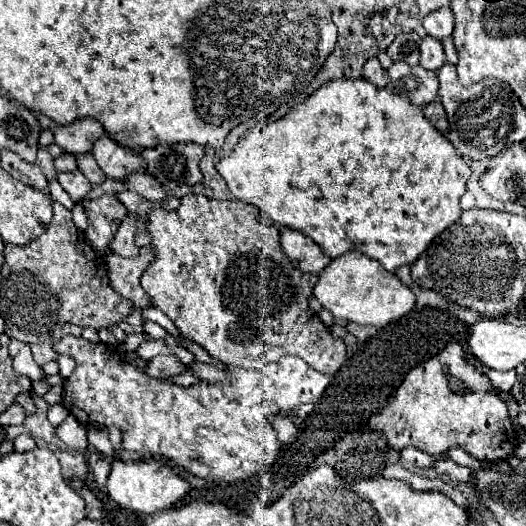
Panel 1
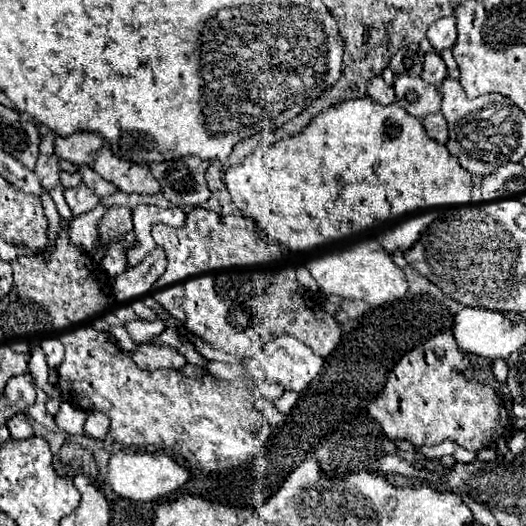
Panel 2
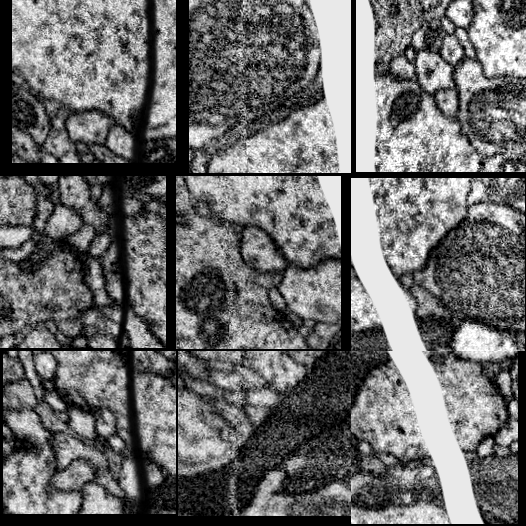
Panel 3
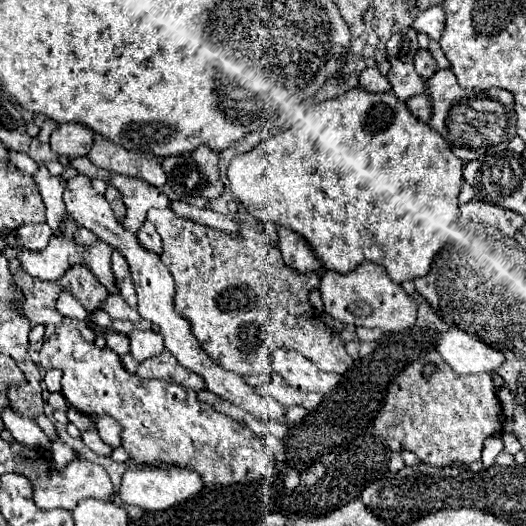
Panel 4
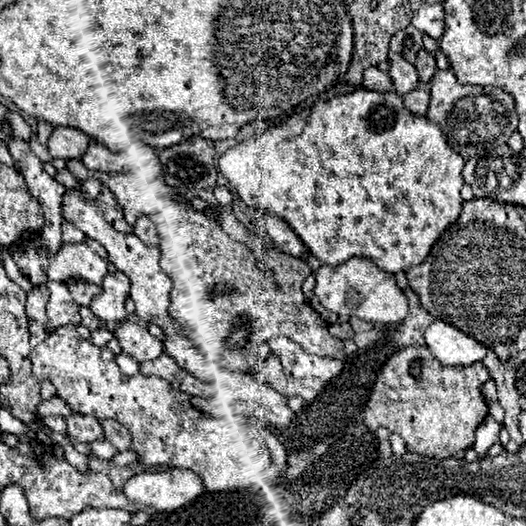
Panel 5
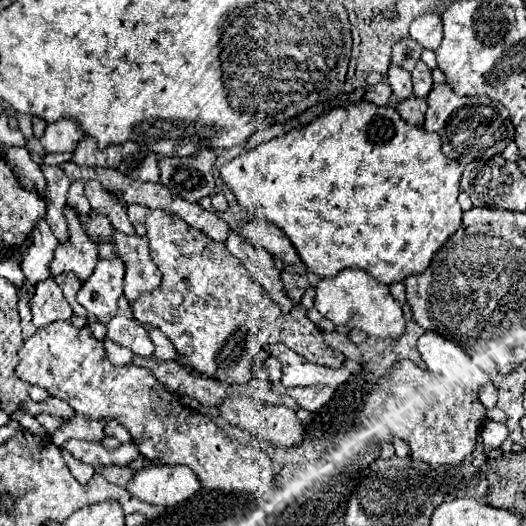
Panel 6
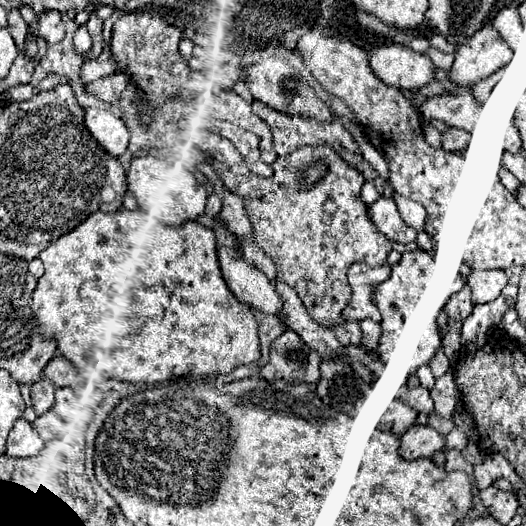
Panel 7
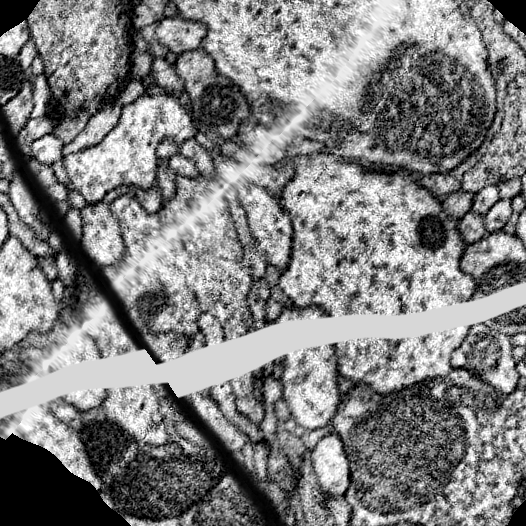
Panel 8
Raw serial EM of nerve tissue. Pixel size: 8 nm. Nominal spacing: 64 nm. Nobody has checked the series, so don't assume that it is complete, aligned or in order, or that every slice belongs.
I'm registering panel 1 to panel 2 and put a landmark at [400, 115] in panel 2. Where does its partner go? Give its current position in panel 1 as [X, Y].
[395, 101]

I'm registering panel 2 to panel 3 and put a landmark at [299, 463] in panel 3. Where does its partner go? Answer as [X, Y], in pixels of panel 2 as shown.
[317, 459]

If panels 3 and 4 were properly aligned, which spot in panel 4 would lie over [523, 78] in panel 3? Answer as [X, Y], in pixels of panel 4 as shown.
[498, 86]

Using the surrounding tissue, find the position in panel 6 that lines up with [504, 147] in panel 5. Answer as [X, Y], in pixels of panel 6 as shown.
[502, 157]

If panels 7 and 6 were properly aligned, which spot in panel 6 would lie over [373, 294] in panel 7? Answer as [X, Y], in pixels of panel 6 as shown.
[131, 260]

